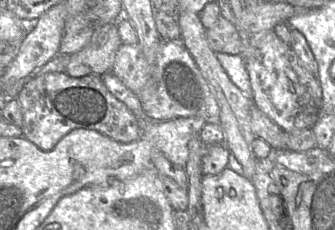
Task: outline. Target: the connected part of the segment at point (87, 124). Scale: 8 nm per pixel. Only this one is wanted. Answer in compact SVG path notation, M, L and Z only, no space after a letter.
M66 72L39 75L23 86L16 99L21 105L23 114L23 136L44 151L53 149L60 139L74 129L95 130L120 143L134 142L142 134L134 114L107 89L99 74L91 73L80 78L71 77Z

